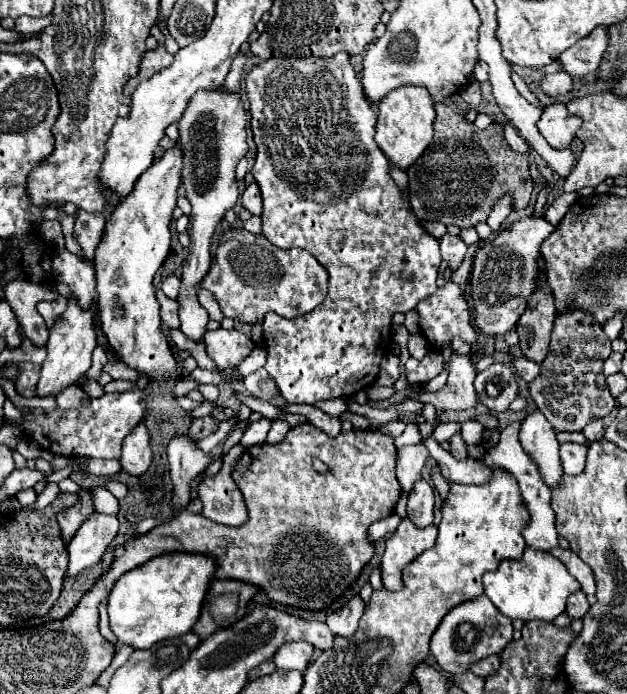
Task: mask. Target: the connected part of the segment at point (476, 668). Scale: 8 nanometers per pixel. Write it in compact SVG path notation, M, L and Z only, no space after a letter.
M498 654L486 656L486 658L470 664L470 672L476 674L476 676L482 676L482 678L488 678L488 676L496 674L498 668L500 668L500 656Z

